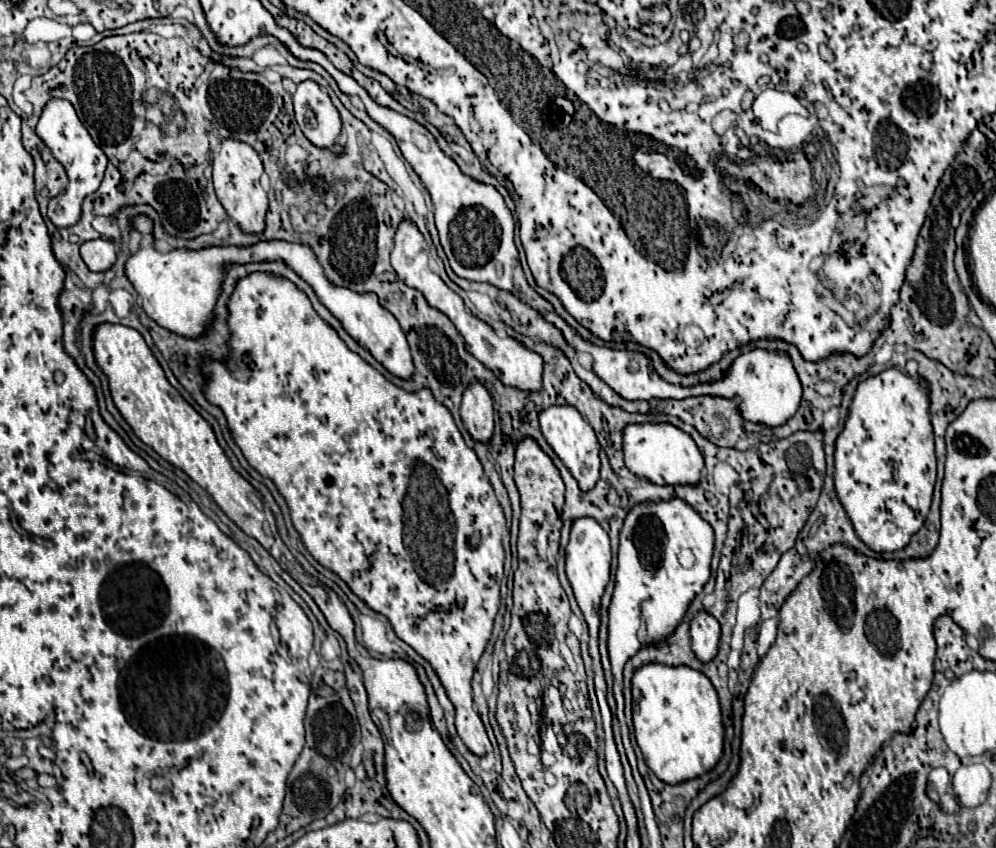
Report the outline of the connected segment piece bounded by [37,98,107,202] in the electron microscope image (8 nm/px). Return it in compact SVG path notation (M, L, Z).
M51 98L45 104L41 118L39 118L39 124L37 124L37 136L49 146L49 150L63 164L63 168L69 170L69 180L73 180L73 186L79 186L81 202L87 194L93 194L99 188L103 174L105 174L105 168L107 168L107 156L91 140L89 132L81 124L81 120L79 120L79 116L77 116L77 112L69 100Z

